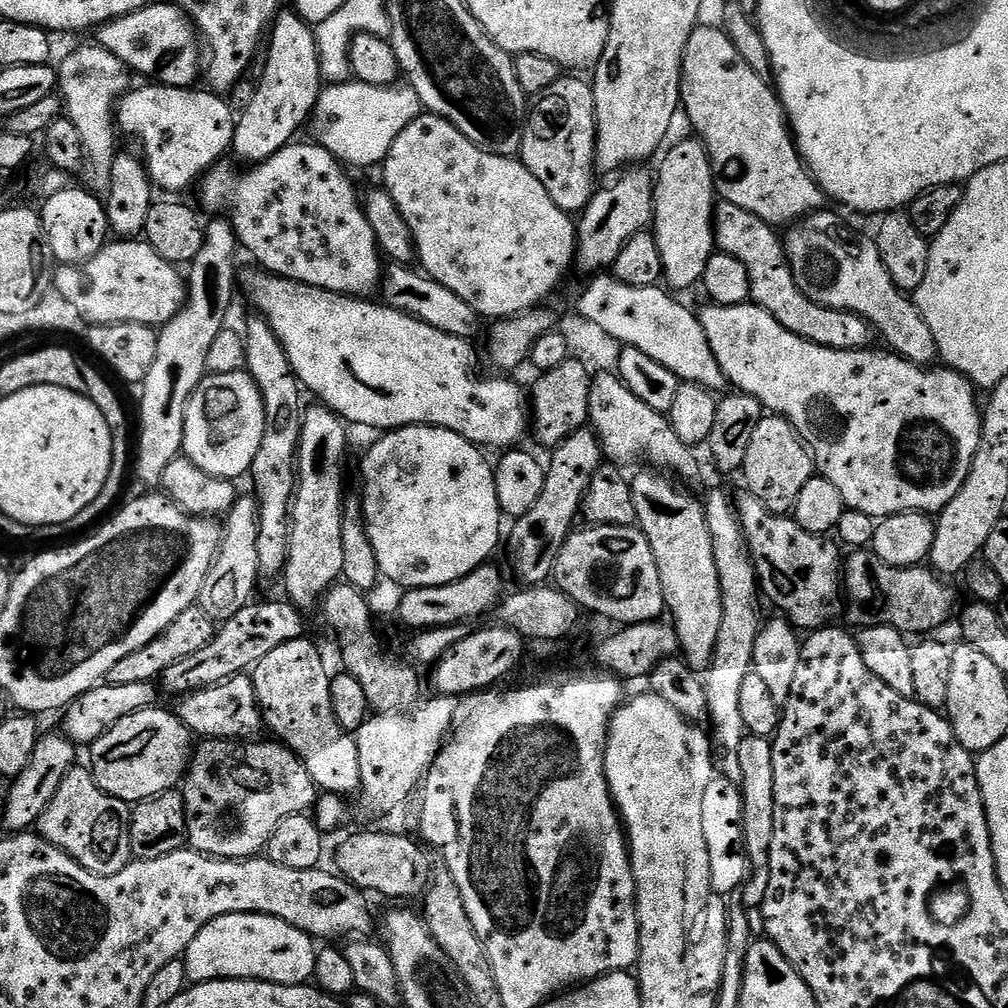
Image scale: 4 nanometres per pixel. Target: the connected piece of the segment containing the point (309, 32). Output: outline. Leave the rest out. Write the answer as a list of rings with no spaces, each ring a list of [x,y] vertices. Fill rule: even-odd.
[[[281,11],[270,25],[266,48],[267,44],[268,57],[264,60],[264,73],[261,74],[244,113],[236,116],[236,129],[232,139],[231,151],[234,156],[236,152],[235,159],[245,160],[245,165],[248,166],[261,164],[297,139],[296,131],[311,121],[322,91],[313,25],[303,20],[297,12]]]

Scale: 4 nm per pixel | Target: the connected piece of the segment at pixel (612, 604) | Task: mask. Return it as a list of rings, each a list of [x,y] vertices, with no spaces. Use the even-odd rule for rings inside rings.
[[[591,526],[581,527],[579,530],[573,531],[569,535],[568,541],[562,546],[562,550],[556,559],[556,566],[554,569],[554,584],[561,592],[566,593],[575,604],[580,605],[585,613],[597,612],[600,616],[605,616],[608,620],[613,620],[616,626],[627,626],[629,624],[651,624],[659,621],[665,615],[666,609],[664,606],[664,595],[662,594],[662,582],[658,574],[658,566],[654,562],[654,550],[650,550],[650,542],[640,531],[639,527],[633,526],[630,528],[623,528],[622,526],[602,526],[601,528],[593,528]]]

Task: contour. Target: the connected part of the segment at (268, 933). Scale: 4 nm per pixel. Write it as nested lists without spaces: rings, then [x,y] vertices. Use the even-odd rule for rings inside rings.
[[[243,912],[214,918],[202,926],[182,959],[192,984],[211,980],[265,980],[271,984],[307,985],[316,974],[318,948],[312,944],[315,944],[313,937],[290,926],[290,922],[282,922],[282,918]]]

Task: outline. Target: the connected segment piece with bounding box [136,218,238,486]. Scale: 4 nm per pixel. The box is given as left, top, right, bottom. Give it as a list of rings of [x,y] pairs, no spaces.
[[[212,218],[204,224],[202,250],[194,254],[192,263],[186,268],[186,295],[184,305],[174,314],[169,324],[163,325],[158,332],[158,354],[154,354],[154,366],[146,374],[142,385],[144,393],[140,396],[140,441],[136,444],[136,472],[144,484],[160,484],[162,474],[170,462],[181,455],[184,447],[184,419],[190,398],[196,393],[196,387],[208,372],[208,355],[214,338],[225,331],[228,311],[232,308],[232,299],[238,296],[238,267],[236,252],[238,241],[232,223],[226,218]]]

